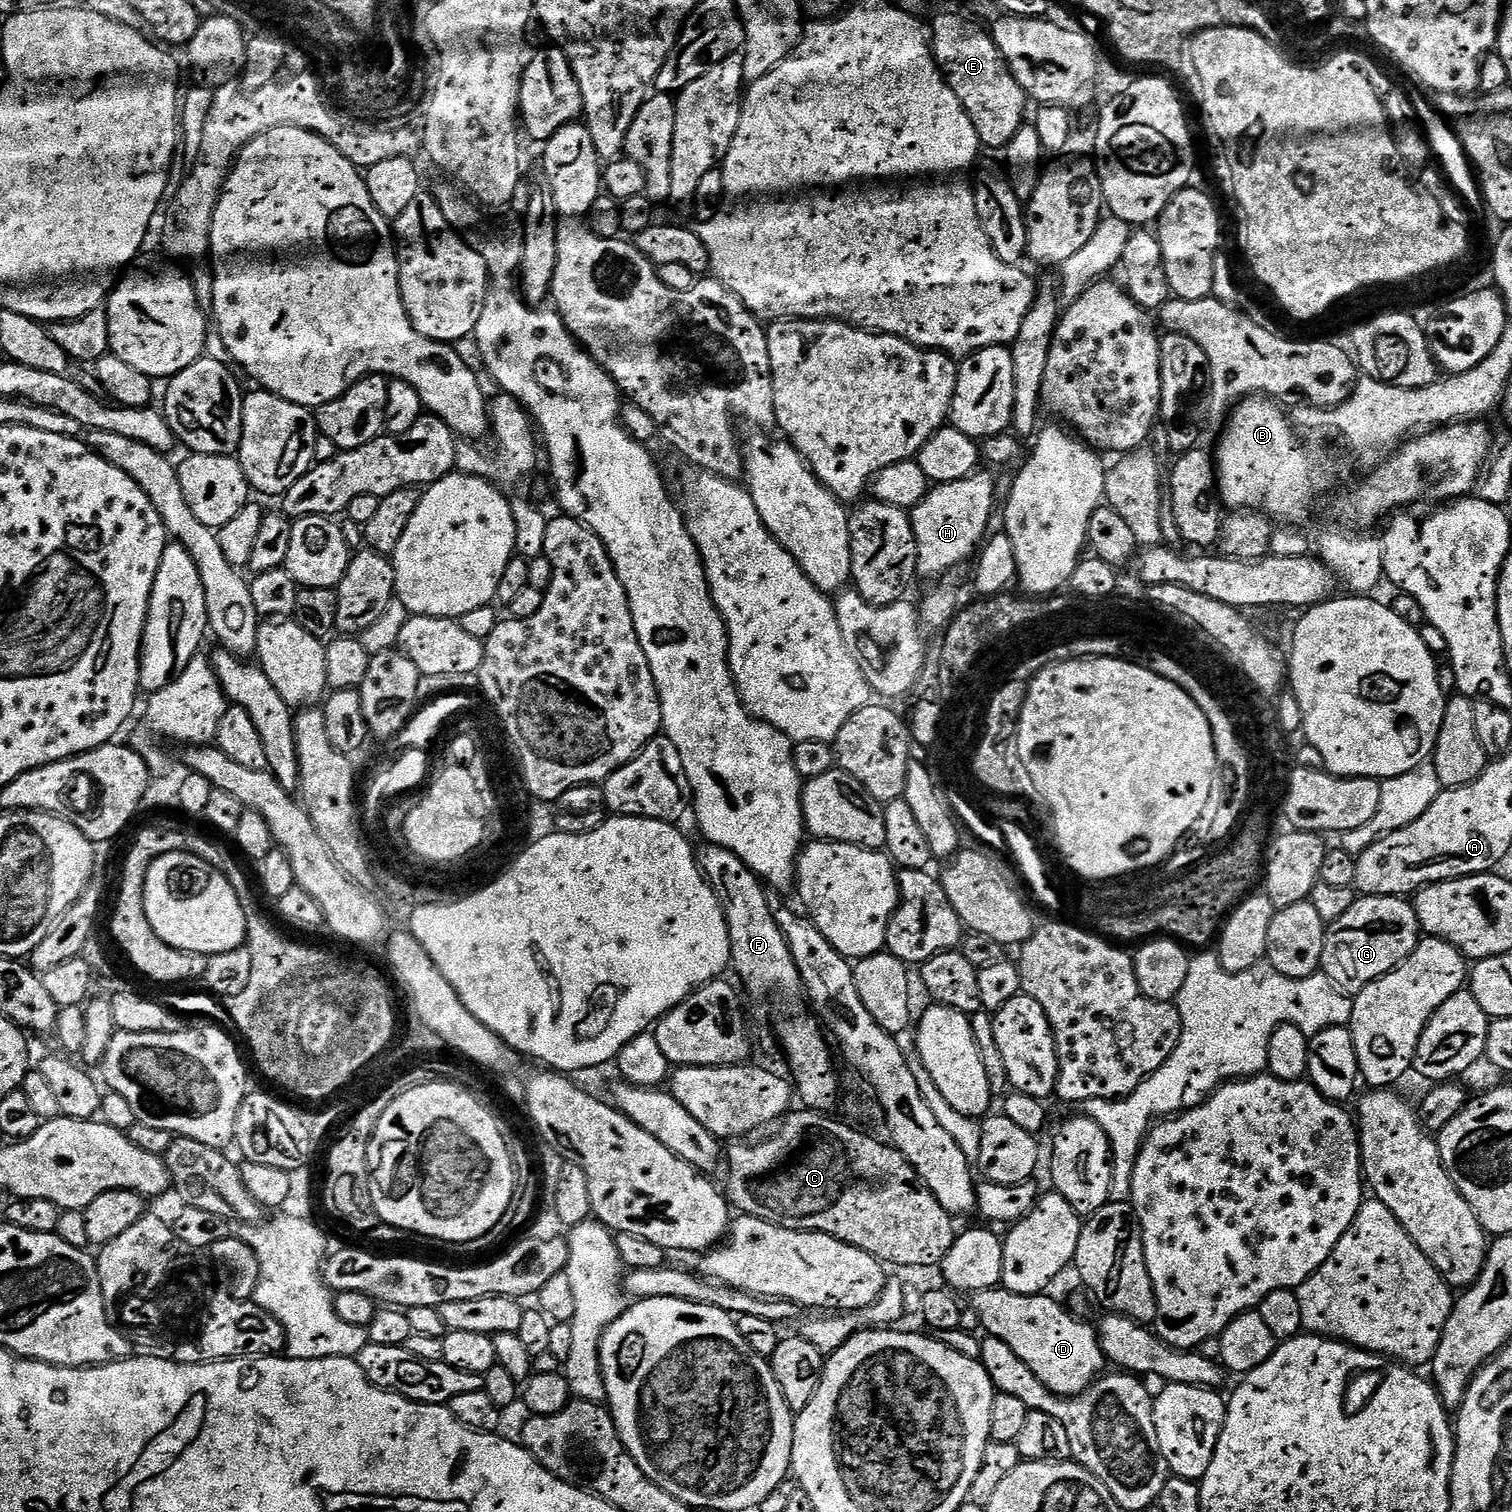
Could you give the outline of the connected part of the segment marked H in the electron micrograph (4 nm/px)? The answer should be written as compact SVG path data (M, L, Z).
M977 470L972 475L962 478L958 482L950 482L949 484L937 484L927 494L926 498L918 504L916 508L911 509L910 515L912 518L912 525L914 526L914 538L918 546L918 562L920 563L918 572L921 577L923 576L940 576L936 578L944 578L947 572L955 570L959 564L964 564L968 559L971 561L973 557L979 553L982 545L985 543L986 537L989 535L990 529L988 527L992 524L992 499L996 496L996 480L990 473L984 472L985 470Z

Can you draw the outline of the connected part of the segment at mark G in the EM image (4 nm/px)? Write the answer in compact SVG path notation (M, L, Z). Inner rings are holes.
M1361 895L1334 922L1324 938L1323 975L1329 976L1337 988L1355 994L1366 985L1399 968L1422 939L1416 909L1407 899L1398 896Z

